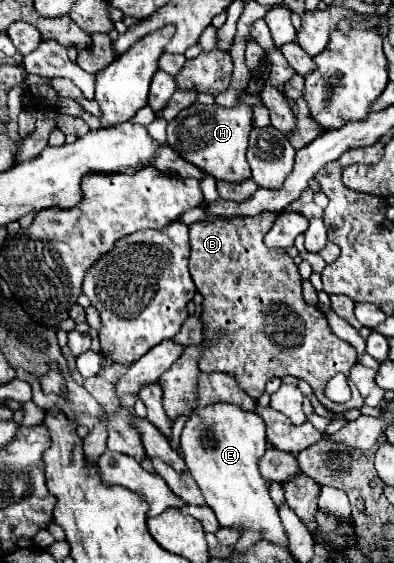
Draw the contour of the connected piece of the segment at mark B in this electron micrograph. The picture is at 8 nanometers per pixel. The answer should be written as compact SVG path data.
M264 212L250 218L208 218L189 226L189 243L192 252L189 257L189 272L202 294L202 324L204 324L204 348L200 356L200 372L230 372L238 384L252 396L260 398L264 386L272 376L296 376L306 380L320 404L332 414L344 414L350 408L360 408L364 400L360 392L352 388L352 398L344 404L334 404L324 396L324 388L338 372L348 374L356 364L356 350L332 334L324 312L316 306L308 306L302 298L302 278L298 266L282 248L268 248L264 244L266 232L276 220L276 212Z

